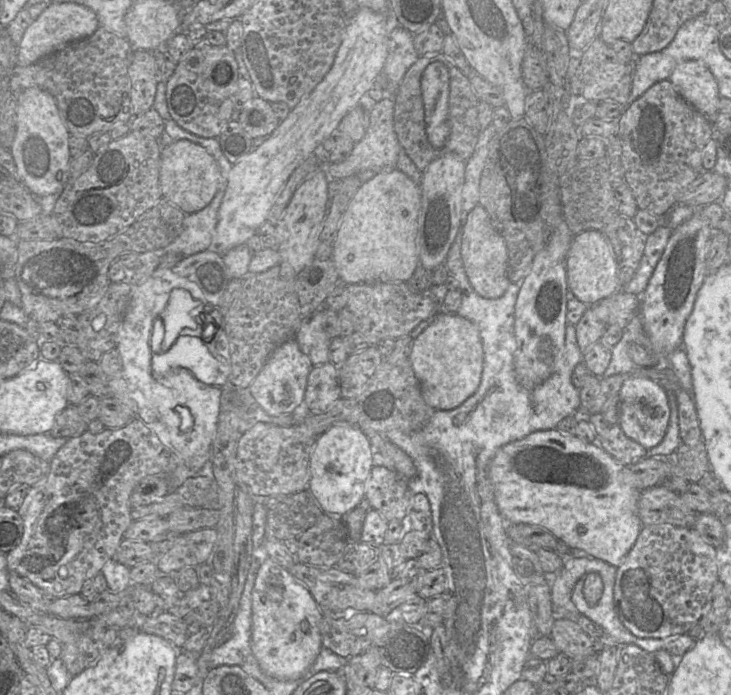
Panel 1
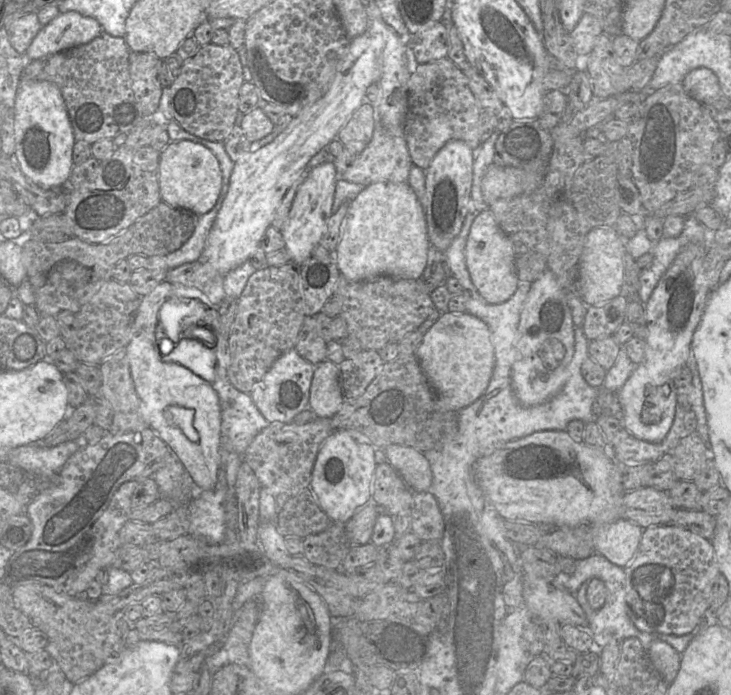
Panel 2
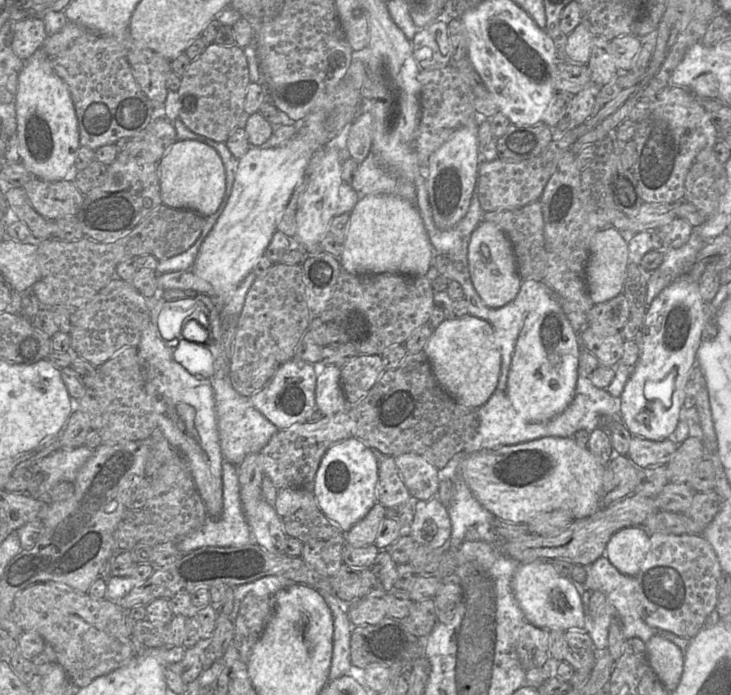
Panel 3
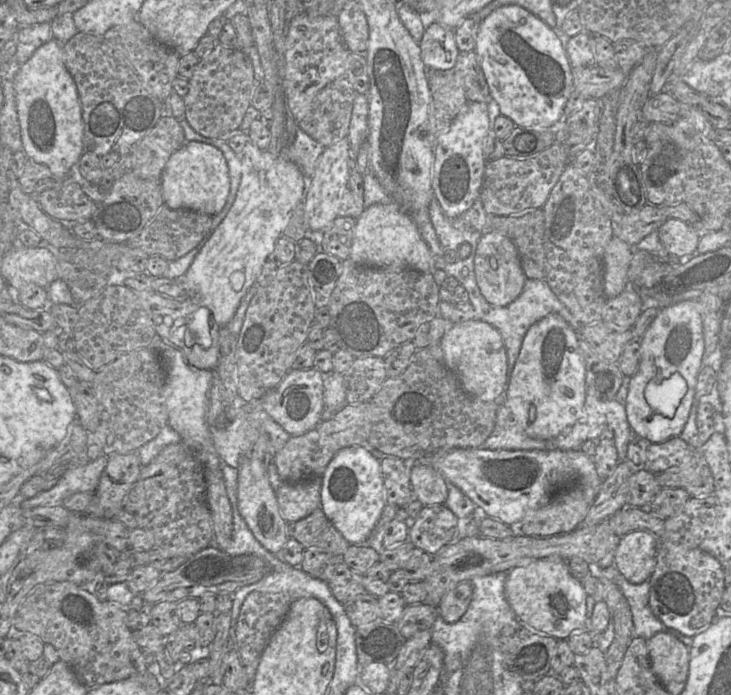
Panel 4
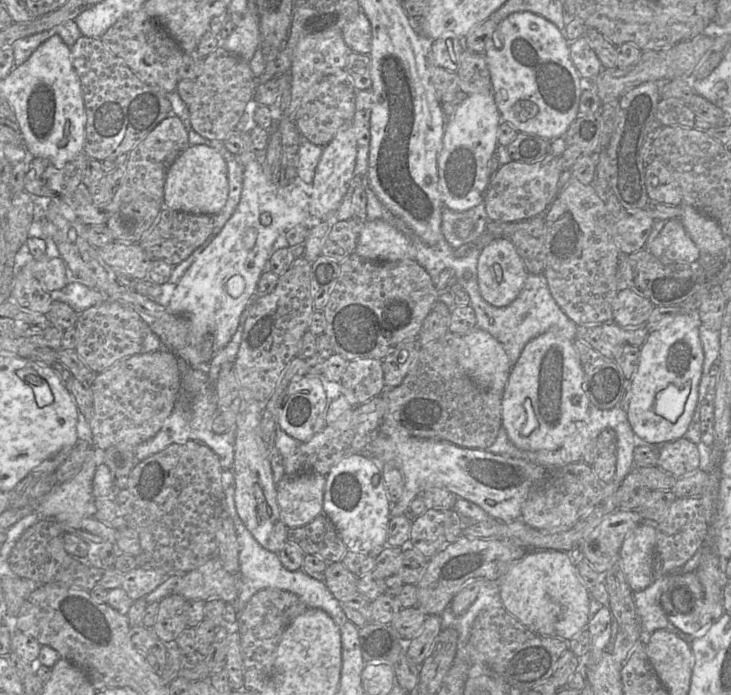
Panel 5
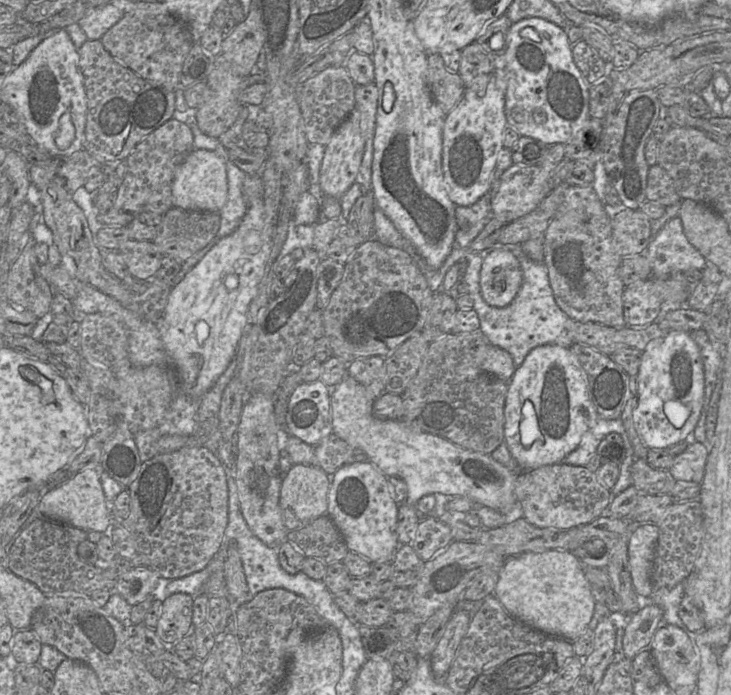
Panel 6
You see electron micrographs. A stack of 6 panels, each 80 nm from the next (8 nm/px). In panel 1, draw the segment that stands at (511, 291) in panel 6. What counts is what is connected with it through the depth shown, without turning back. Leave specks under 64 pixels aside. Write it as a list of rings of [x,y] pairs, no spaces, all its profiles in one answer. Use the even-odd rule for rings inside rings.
[[[480,204],[468,214],[462,236],[461,255],[469,282],[480,296],[497,299],[504,295],[511,284],[507,275],[507,246],[486,209]]]

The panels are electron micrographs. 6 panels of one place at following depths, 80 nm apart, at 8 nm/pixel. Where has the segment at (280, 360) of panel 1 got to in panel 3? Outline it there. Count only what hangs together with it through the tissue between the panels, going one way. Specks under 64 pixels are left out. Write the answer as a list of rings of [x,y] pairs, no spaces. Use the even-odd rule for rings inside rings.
[[[293,357],[284,362],[267,385],[250,396],[250,400],[279,430],[286,429],[295,423],[307,422],[312,412],[318,410],[315,400],[318,370],[318,365]]]

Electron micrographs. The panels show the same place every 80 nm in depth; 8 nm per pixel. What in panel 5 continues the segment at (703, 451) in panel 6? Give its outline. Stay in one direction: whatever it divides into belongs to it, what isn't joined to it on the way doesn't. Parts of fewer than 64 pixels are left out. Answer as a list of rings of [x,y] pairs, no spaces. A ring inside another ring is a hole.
[[[680,438],[659,446],[657,467],[680,478],[694,472],[700,466],[700,453],[696,444]]]

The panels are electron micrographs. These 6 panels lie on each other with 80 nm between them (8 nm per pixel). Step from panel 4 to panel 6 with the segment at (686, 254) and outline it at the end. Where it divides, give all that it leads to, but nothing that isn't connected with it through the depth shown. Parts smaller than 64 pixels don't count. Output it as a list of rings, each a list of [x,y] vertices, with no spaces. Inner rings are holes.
[[[673,217],[650,241],[645,252],[653,275],[667,279],[672,273],[683,273],[689,269],[702,271],[707,260],[688,241],[680,217]]]

